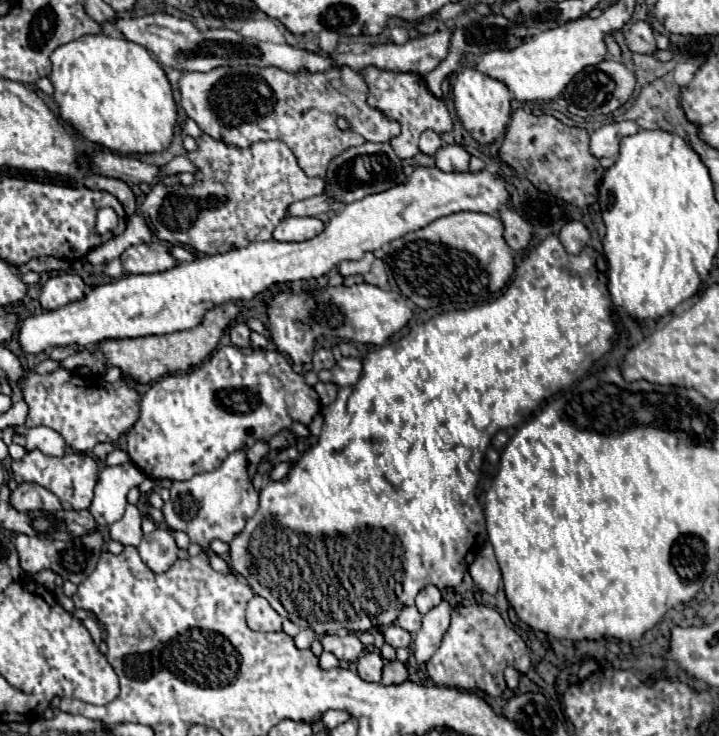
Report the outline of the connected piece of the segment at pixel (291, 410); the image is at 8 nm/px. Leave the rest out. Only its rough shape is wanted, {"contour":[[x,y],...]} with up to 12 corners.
{"contour":[[216,349],[152,383],[128,431],[150,479],[214,471],[310,425],[276,349]]}

